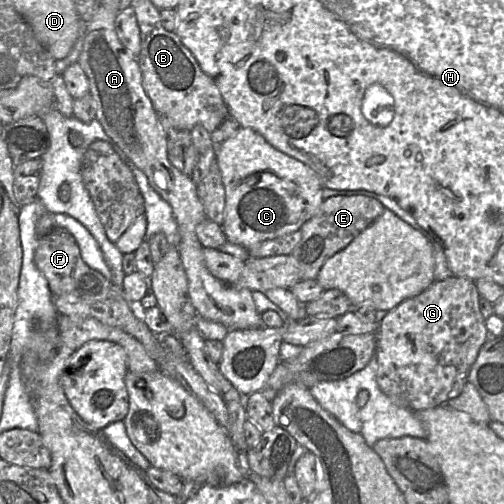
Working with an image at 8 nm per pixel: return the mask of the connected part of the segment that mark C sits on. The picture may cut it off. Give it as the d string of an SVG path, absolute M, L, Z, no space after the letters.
M242 127L232 137L217 146L216 161L225 189L225 219L222 229L227 240L248 249L255 243L280 237L296 230L313 217L324 201L323 185L309 166L269 144L256 131Z

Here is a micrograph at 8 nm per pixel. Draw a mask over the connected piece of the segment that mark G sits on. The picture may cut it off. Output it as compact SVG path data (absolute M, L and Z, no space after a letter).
M456 276L434 281L419 295L388 311L379 323L376 350L378 386L396 405L414 412L445 405L463 390L470 369L488 337L475 281Z

